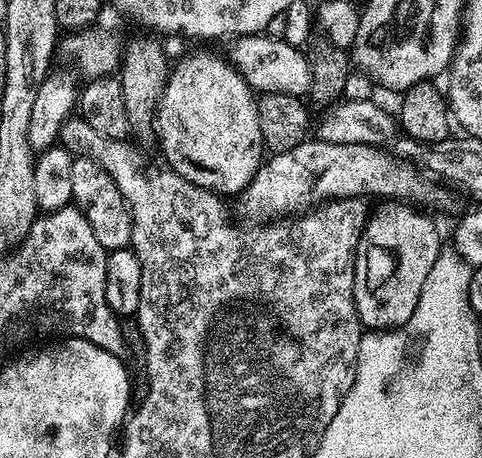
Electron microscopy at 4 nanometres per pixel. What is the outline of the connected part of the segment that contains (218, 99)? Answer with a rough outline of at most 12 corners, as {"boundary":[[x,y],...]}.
{"boundary":[[212,52],[171,65],[163,163],[240,194],[266,149],[257,97]]}

